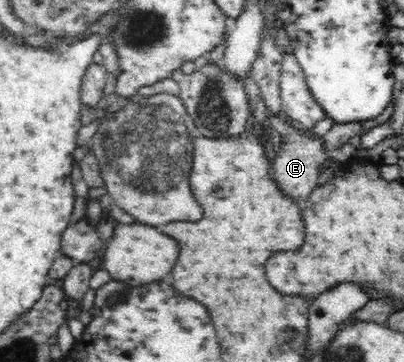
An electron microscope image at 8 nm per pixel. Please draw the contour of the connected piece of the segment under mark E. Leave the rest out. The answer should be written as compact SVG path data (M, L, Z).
M277 115L266 117L265 123L282 135L280 146L273 151L272 163L275 181L277 181L282 193L285 193L297 203L298 201L303 203L316 188L320 166L333 160L333 158L328 158L332 157L332 153L326 153L321 137L310 138L307 131L298 131L298 126L295 123L287 124Z

